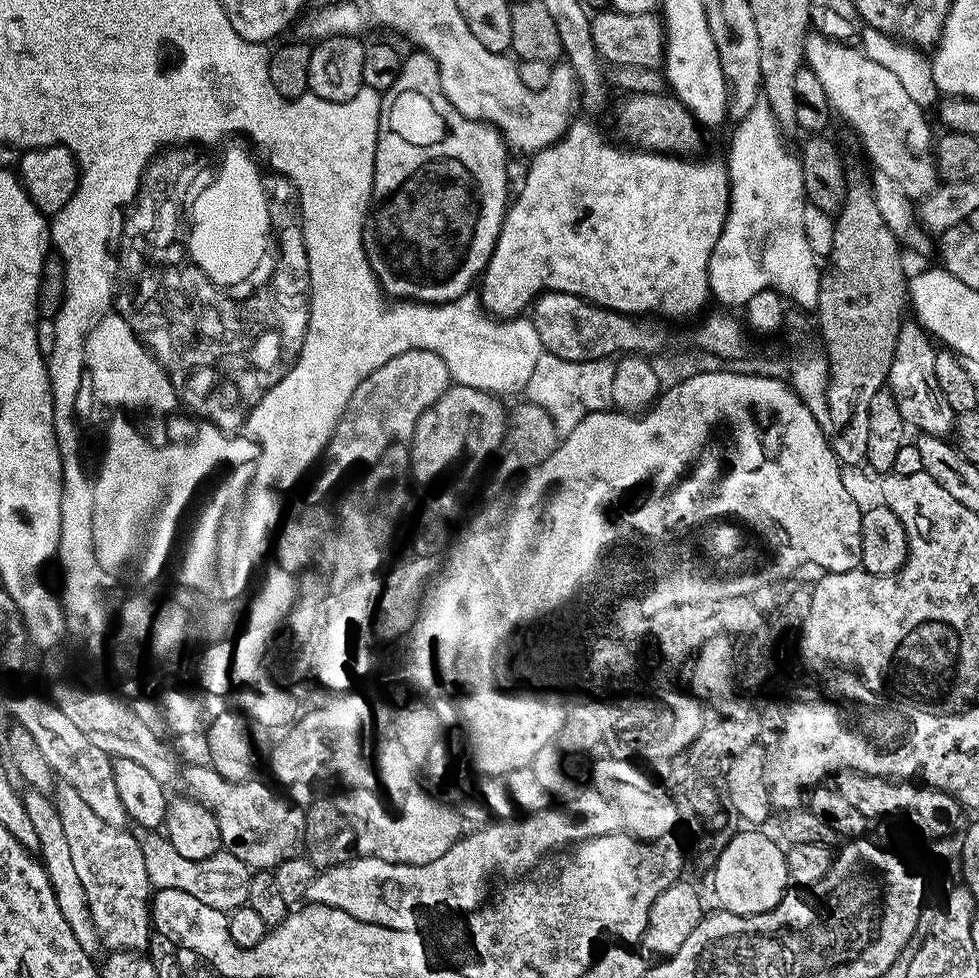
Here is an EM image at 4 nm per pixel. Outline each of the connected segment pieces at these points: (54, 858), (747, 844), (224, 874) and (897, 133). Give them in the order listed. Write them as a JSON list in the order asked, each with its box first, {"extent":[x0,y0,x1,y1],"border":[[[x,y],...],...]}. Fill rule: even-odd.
[{"extent":[22,788,102,957],"border":[[[28,788],[22,797],[26,814],[30,814],[30,822],[34,826],[34,831],[38,833],[38,859],[43,864],[44,872],[54,890],[58,910],[62,910],[62,918],[66,918],[70,930],[74,930],[74,938],[78,938],[78,946],[82,946],[82,950],[86,950],[88,956],[95,957],[96,951],[101,951],[102,948],[100,935],[94,926],[94,918],[90,916],[90,902],[86,902],[86,890],[82,890],[82,881],[78,879],[78,874],[74,871],[74,858],[70,854],[62,818],[58,818],[58,810],[49,795]]]},{"extent":[711,830,790,916],"border":[[[741,830],[736,837],[720,852],[716,859],[716,867],[711,869],[712,888],[716,891],[716,900],[721,909],[733,912],[739,916],[753,916],[772,910],[784,897],[790,887],[788,871],[786,870],[785,849],[779,843],[775,844],[768,836],[763,836],[760,830]]]},{"extent":[134,827,252,914],"border":[[[137,827],[134,835],[140,844],[142,858],[146,858],[146,874],[153,889],[186,890],[186,894],[198,898],[198,902],[206,902],[206,906],[214,906],[229,914],[247,905],[252,872],[241,860],[234,858],[234,854],[221,850],[210,858],[191,860],[182,858],[182,854],[178,854],[178,850],[174,850],[168,841],[167,835],[159,831]]]},{"extent":[804,34,938,196],"border":[[[812,34],[804,43],[804,58],[807,67],[812,68],[814,74],[818,74],[822,81],[822,86],[826,89],[826,98],[830,98],[832,103],[833,113],[848,120],[853,130],[860,135],[864,148],[872,159],[871,167],[888,175],[893,182],[898,182],[900,189],[908,196],[929,196],[938,187],[938,173],[934,155],[934,135],[932,136],[932,128],[924,117],[927,116],[925,109],[920,108],[918,102],[914,102],[906,94],[906,89],[900,85],[897,76],[890,74],[890,70],[878,66],[878,62],[870,62],[870,58],[866,58],[866,54],[859,47],[852,47],[856,46],[832,40],[829,36]]]}]

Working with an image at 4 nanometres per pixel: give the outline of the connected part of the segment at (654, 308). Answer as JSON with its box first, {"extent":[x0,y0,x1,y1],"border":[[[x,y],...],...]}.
{"extent":[478,118,728,320],"border":[[[576,118],[569,124],[566,134],[557,144],[551,144],[550,147],[543,148],[542,151],[531,157],[532,165],[529,166],[528,173],[524,176],[524,185],[521,186],[517,196],[515,193],[514,199],[508,205],[508,211],[504,214],[504,221],[500,227],[492,256],[489,258],[478,284],[478,295],[485,312],[496,318],[511,317],[513,315],[512,308],[525,307],[524,309],[527,309],[535,297],[547,291],[569,292],[584,300],[589,300],[591,304],[597,304],[600,308],[609,308],[615,312],[655,314],[660,318],[669,316],[672,320],[680,320],[683,316],[697,315],[696,317],[699,317],[705,311],[704,303],[709,303],[710,300],[708,291],[710,254],[722,234],[722,226],[728,217],[727,163],[723,159],[681,158],[662,152],[645,152],[631,146],[616,144],[611,144],[604,137],[603,130],[594,121]]]}

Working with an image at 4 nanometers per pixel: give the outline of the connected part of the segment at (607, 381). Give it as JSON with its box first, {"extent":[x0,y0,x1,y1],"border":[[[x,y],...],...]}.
{"extent":[524,351,616,438],"border":[[[545,351],[534,366],[524,394],[529,403],[542,406],[550,414],[555,430],[563,438],[582,419],[592,413],[607,411],[613,405],[615,369],[616,363],[610,358],[570,360]]]}

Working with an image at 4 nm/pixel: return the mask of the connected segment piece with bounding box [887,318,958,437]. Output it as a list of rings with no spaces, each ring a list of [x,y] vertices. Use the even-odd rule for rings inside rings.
[[[905,319],[900,326],[894,362],[890,362],[887,387],[895,396],[905,421],[913,429],[921,428],[919,431],[929,436],[947,437],[956,427],[958,413],[950,406],[950,402],[946,402],[942,386],[938,386],[938,374],[934,374],[934,358],[937,351],[933,337],[925,332],[923,325],[915,319]]]

